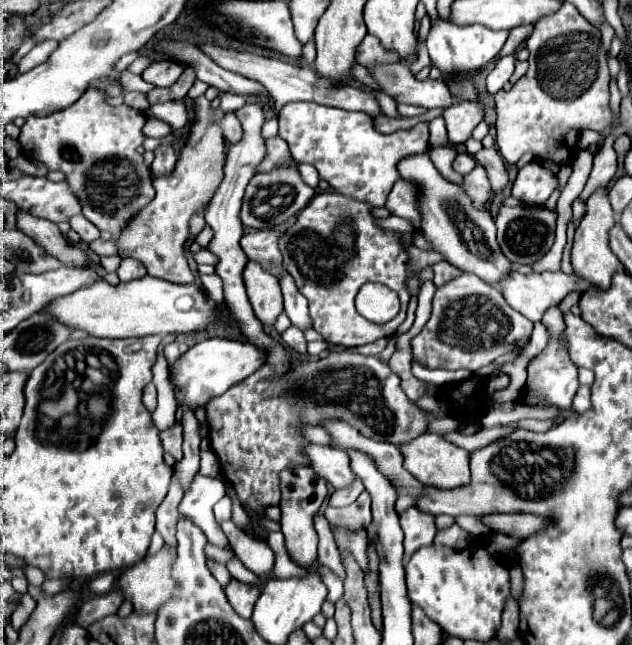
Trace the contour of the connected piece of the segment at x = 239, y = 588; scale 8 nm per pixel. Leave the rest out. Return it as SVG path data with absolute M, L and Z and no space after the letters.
M231 580L231 582L225 586L225 594L227 594L227 598L229 598L229 604L233 606L233 610L235 610L239 616L251 618L255 600L259 598L259 590L257 590L257 588L247 586L247 584L241 584L241 582L237 582L237 580Z

